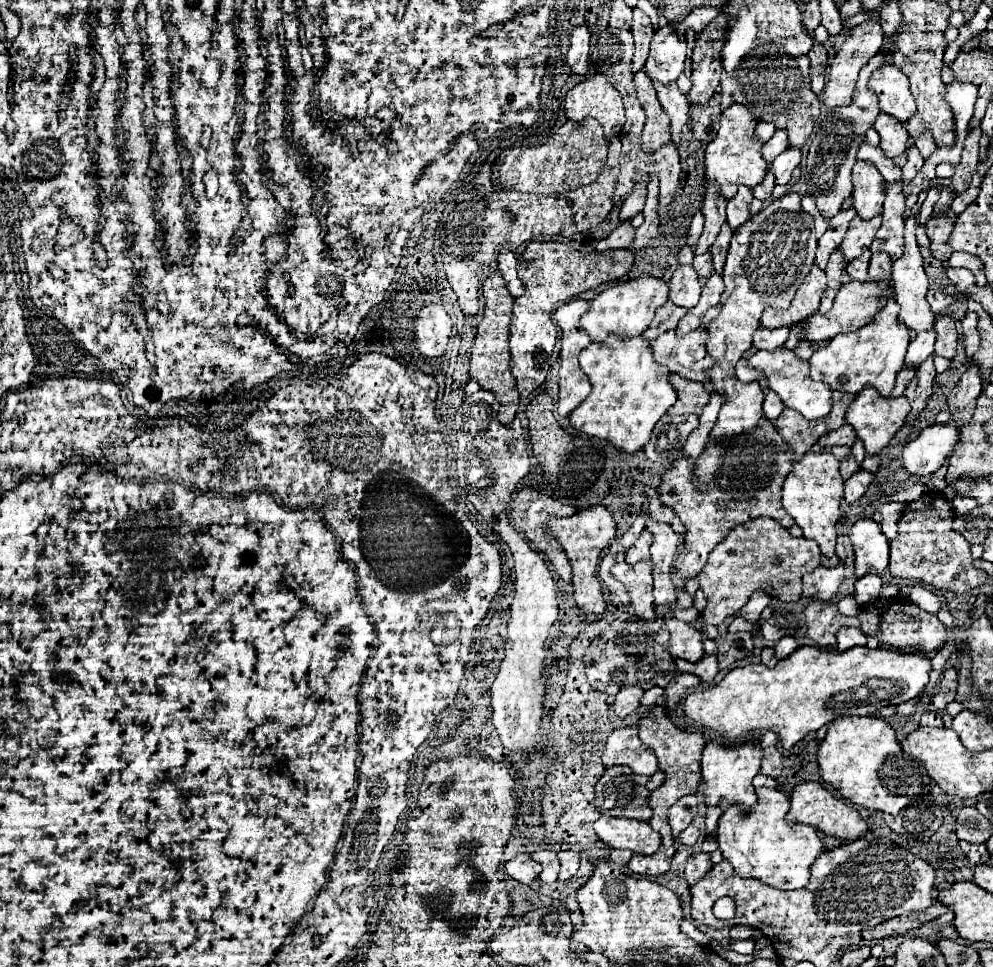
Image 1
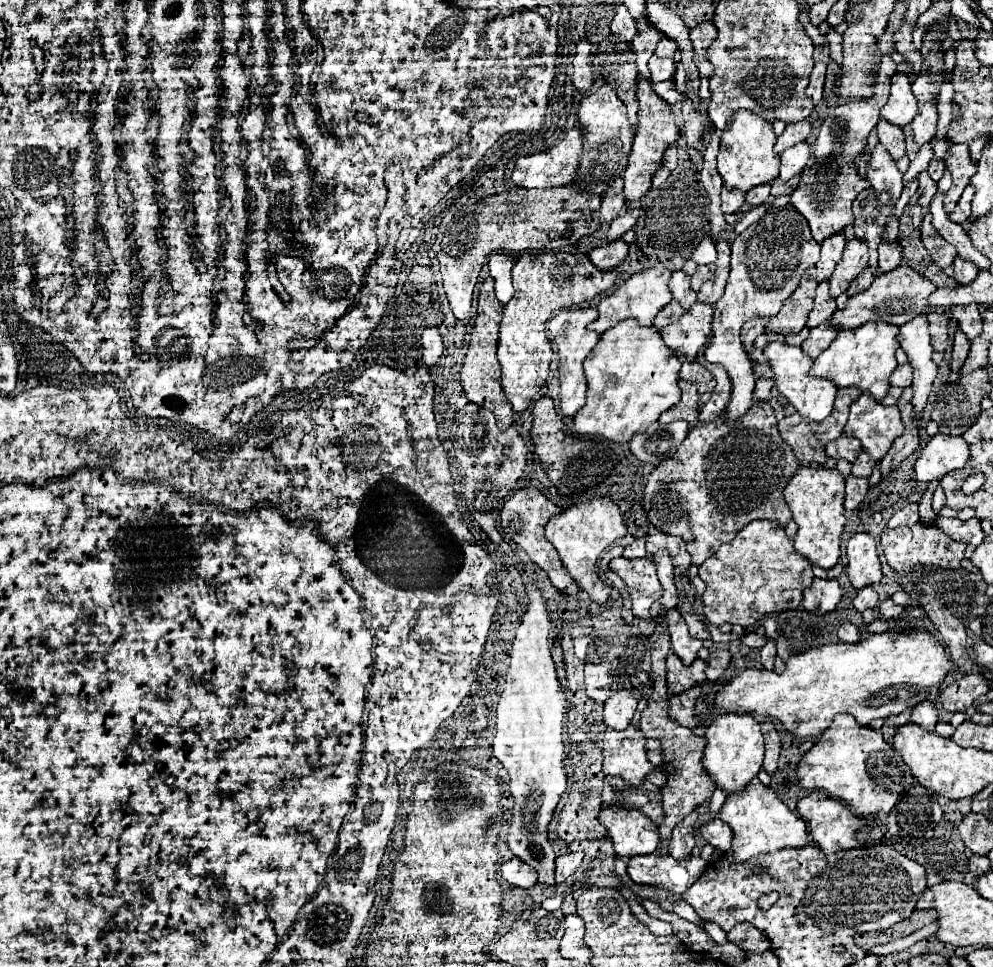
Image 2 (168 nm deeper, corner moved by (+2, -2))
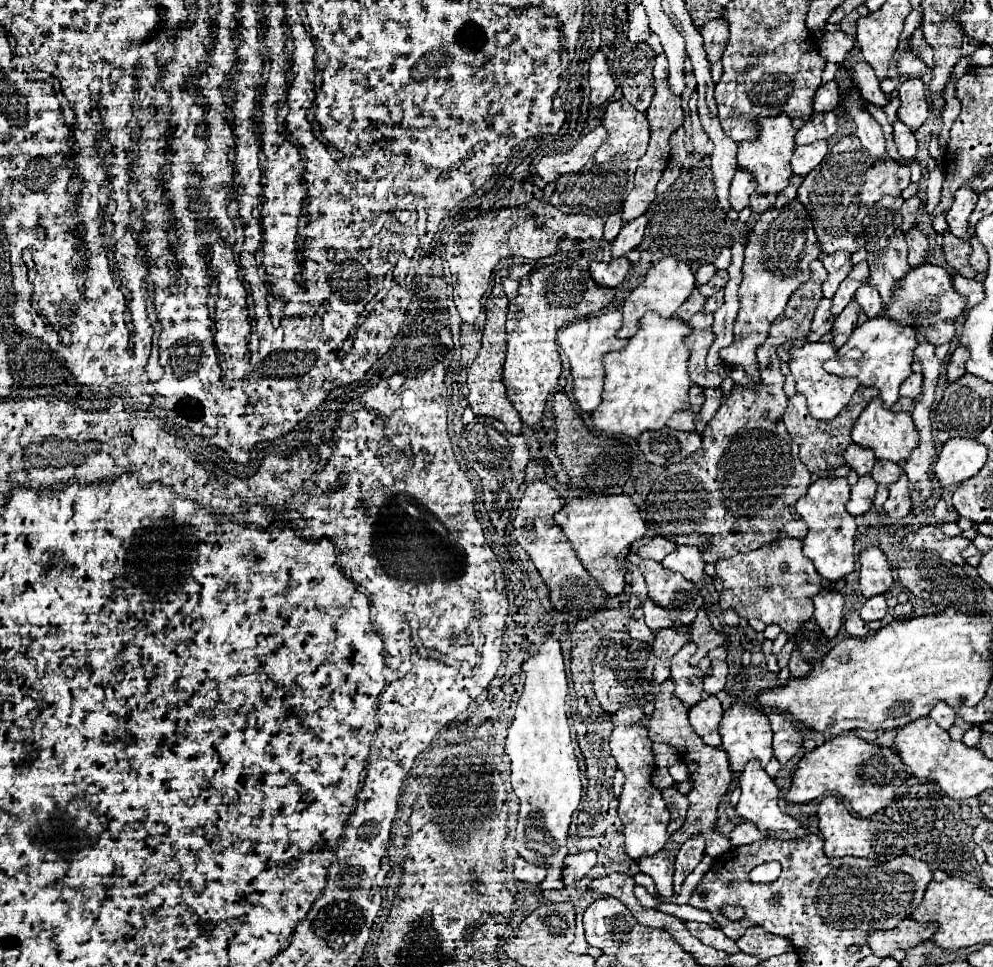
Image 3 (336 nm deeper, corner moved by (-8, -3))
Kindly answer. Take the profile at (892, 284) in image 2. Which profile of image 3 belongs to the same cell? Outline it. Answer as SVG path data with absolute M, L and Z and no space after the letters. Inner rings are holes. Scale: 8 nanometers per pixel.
M924 263L920 267L910 269L906 277L896 281L894 291L890 295L890 303L882 307L882 315L896 323L910 325L922 331L928 325L934 325L938 321L954 321L958 315L964 313L964 305L966 305L966 299L960 297L952 287L952 279L948 271L944 267Z

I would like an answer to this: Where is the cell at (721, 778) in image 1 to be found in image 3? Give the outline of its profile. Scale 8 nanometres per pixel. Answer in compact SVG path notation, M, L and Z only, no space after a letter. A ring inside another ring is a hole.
M734 703L724 711L722 723L720 723L720 737L722 737L722 749L728 753L730 757L730 769L734 773L742 773L746 763L756 757L760 759L762 767L768 765L768 761L772 759L772 729L770 729L770 721L764 715L764 711L760 707L754 707L750 703Z

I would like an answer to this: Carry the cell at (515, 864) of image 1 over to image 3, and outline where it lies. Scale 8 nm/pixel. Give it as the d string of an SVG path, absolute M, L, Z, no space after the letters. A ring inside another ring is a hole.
M518 857L516 863L514 863L514 877L520 879L520 881L524 881L524 883L540 885L544 881L544 877L546 877L546 869L538 867L538 865L532 865L526 859Z

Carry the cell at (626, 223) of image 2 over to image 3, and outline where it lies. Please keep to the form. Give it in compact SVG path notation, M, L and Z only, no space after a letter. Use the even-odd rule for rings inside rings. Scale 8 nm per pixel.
M640 215L632 221L628 221L622 231L618 233L618 237L612 241L612 257L622 257L626 251L638 247L638 243L642 241L644 229L646 229L646 215Z

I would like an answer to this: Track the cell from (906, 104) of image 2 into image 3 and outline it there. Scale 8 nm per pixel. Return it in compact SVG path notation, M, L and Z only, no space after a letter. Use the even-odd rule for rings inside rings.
M906 79L898 87L898 97L902 101L898 109L898 119L916 131L930 115L928 99L924 93L924 83L920 79Z

